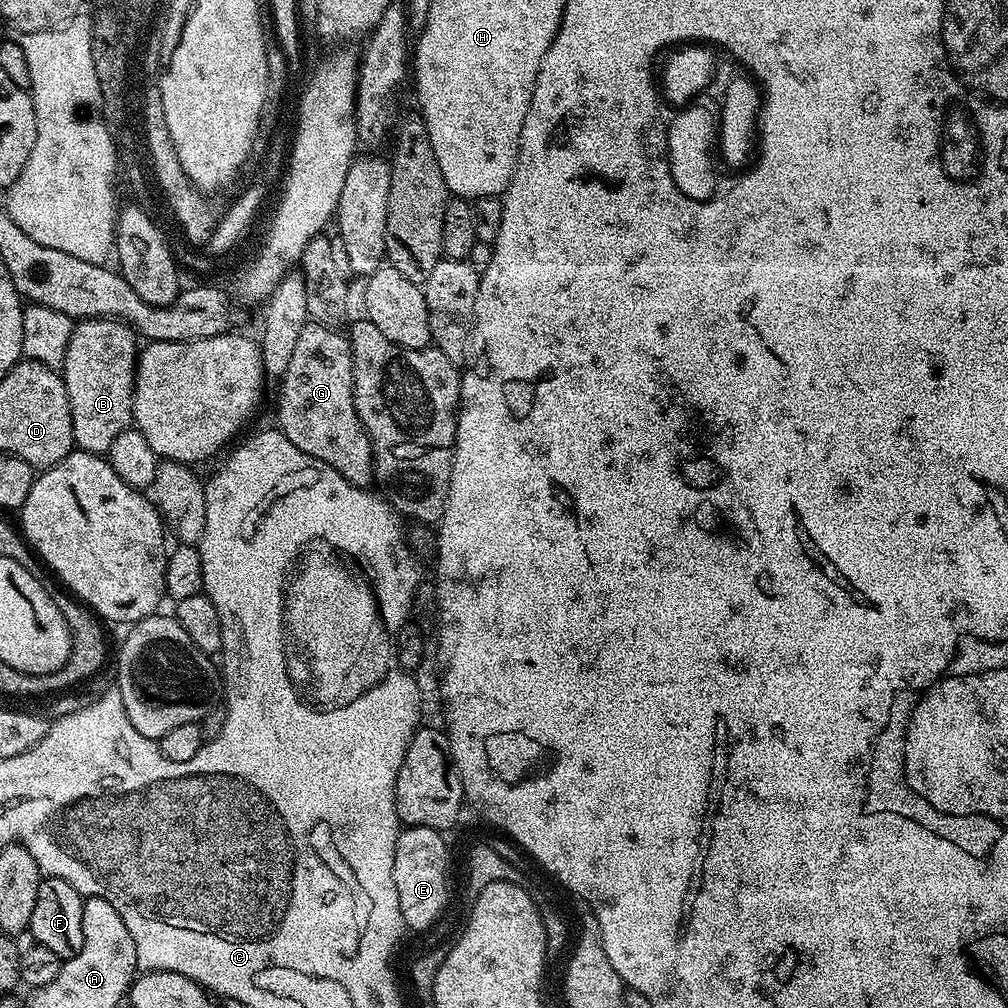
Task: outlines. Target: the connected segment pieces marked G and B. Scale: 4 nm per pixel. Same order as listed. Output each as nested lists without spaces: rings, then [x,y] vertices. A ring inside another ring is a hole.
[[[307,323],[299,335],[298,342],[295,343],[290,364],[286,367],[286,372],[278,385],[280,385],[280,401],[276,404],[276,416],[280,419],[279,431],[284,433],[287,440],[294,442],[298,450],[326,462],[326,466],[338,470],[342,478],[346,478],[357,488],[367,489],[374,480],[372,440],[368,436],[368,431],[362,426],[354,406],[352,351],[348,345],[347,335],[327,324]]]
[[[84,318],[73,327],[62,365],[74,444],[81,452],[107,453],[114,438],[133,427],[138,336],[115,318]]]

